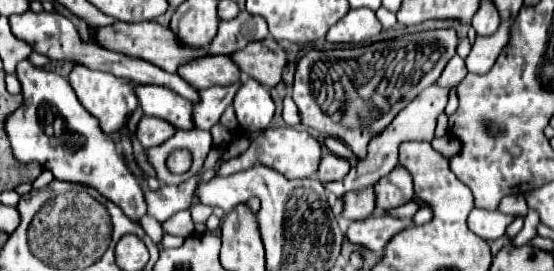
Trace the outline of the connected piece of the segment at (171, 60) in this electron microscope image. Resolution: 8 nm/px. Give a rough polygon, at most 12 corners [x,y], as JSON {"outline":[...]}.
{"outline":[[158,22],[90,30],[108,50],[176,72],[204,50],[182,48]]}

